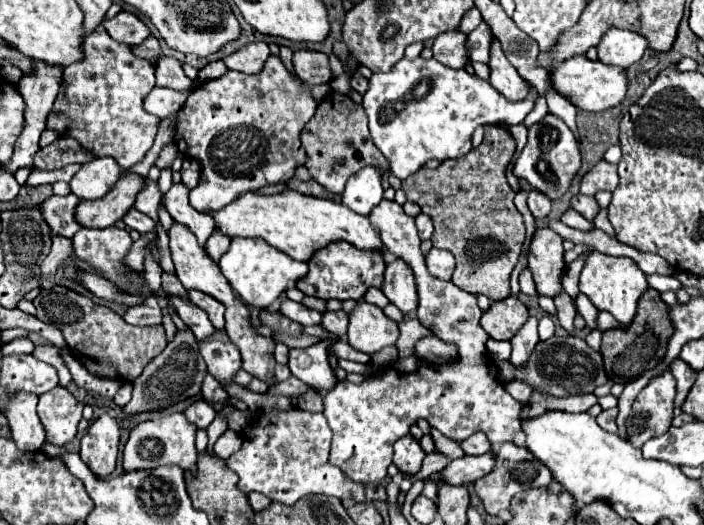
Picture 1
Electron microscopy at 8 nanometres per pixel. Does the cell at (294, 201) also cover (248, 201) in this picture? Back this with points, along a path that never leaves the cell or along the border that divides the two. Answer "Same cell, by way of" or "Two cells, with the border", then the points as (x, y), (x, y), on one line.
Same cell, by way of (271, 200)

